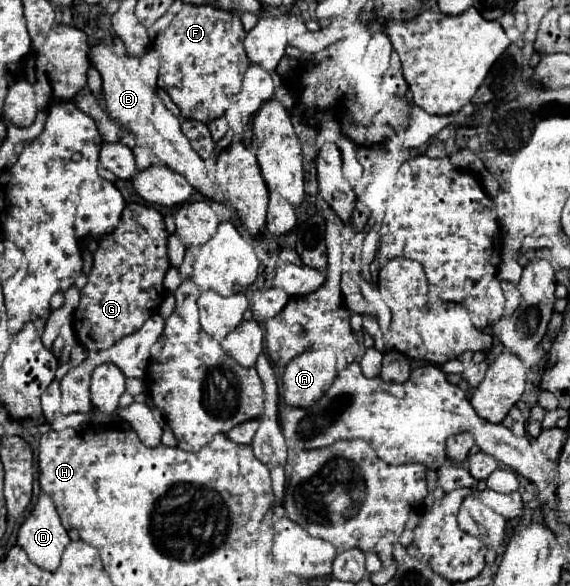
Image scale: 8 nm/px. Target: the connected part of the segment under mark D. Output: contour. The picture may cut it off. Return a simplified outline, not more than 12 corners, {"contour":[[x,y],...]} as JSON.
{"contour":[[40,494],[18,530],[36,566],[56,570],[68,542],[52,498]]}

